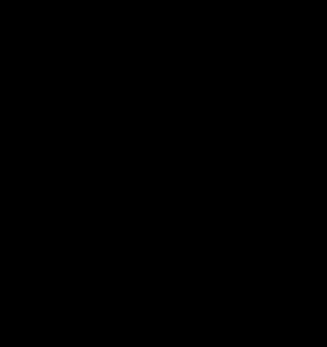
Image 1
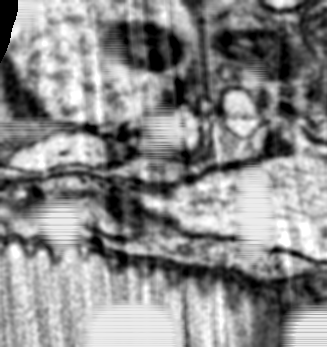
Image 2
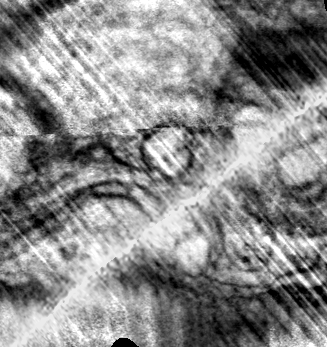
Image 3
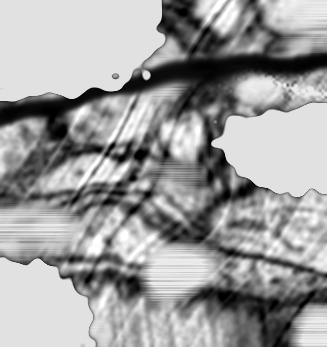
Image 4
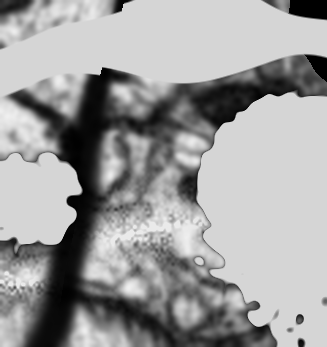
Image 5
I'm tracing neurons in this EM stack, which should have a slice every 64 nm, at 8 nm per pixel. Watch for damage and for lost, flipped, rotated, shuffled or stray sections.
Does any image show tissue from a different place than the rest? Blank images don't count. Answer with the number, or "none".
none

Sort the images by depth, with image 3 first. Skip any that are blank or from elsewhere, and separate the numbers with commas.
3, 5, 4, 2

